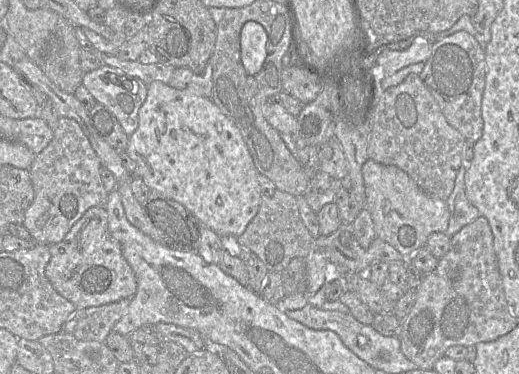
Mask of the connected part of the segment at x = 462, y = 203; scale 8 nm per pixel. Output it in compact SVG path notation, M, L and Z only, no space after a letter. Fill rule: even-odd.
M461 166L455 179L453 191L446 201L450 211L450 219L445 233L449 237L481 216L478 209L469 202L465 195L465 172L466 169Z

